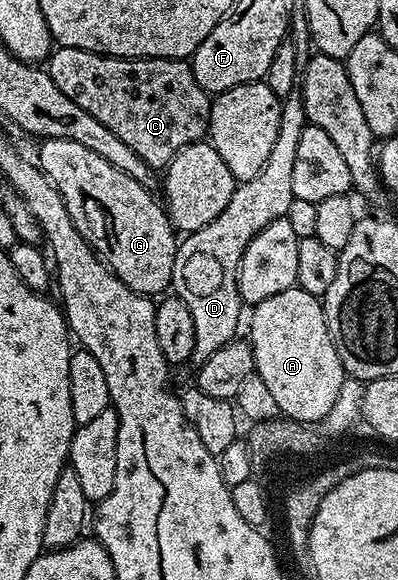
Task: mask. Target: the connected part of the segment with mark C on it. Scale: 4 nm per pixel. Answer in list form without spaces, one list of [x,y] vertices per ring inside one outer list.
[[[58,47],[48,58],[50,78],[76,103],[76,107],[84,107],[92,119],[100,119],[108,131],[117,135],[123,143],[128,143],[144,163],[148,163],[155,171],[165,170],[170,160],[182,149],[192,143],[203,140],[210,127],[211,94],[206,93],[196,83],[196,75],[190,70],[185,60],[169,61],[163,57],[147,57],[131,59],[128,57],[105,57],[103,53],[84,51],[76,47]]]

